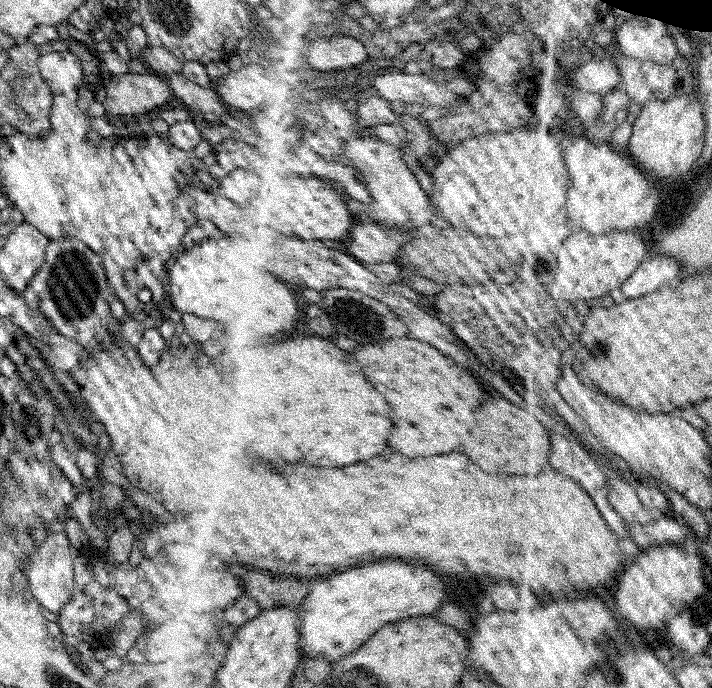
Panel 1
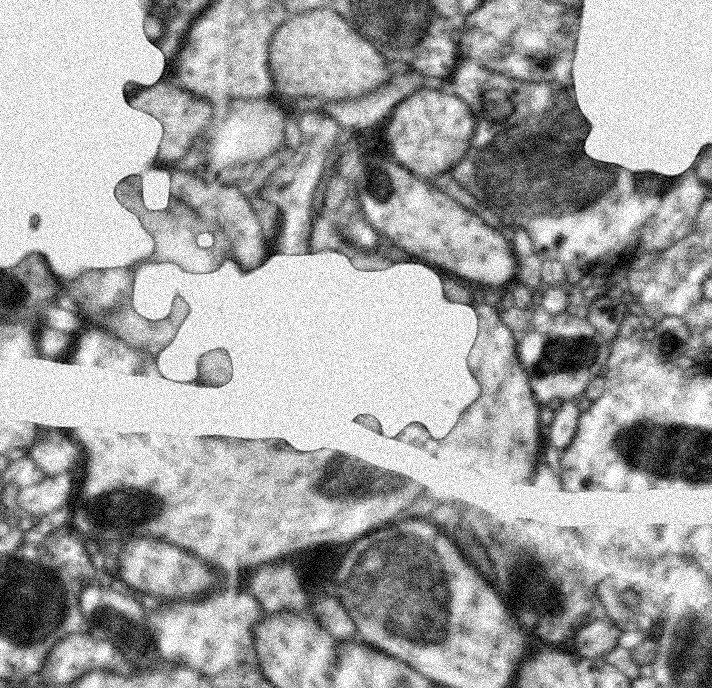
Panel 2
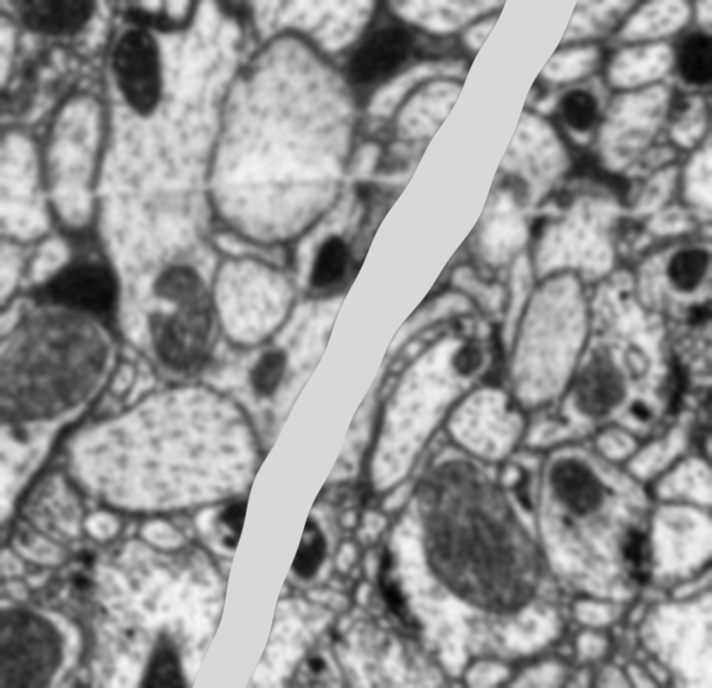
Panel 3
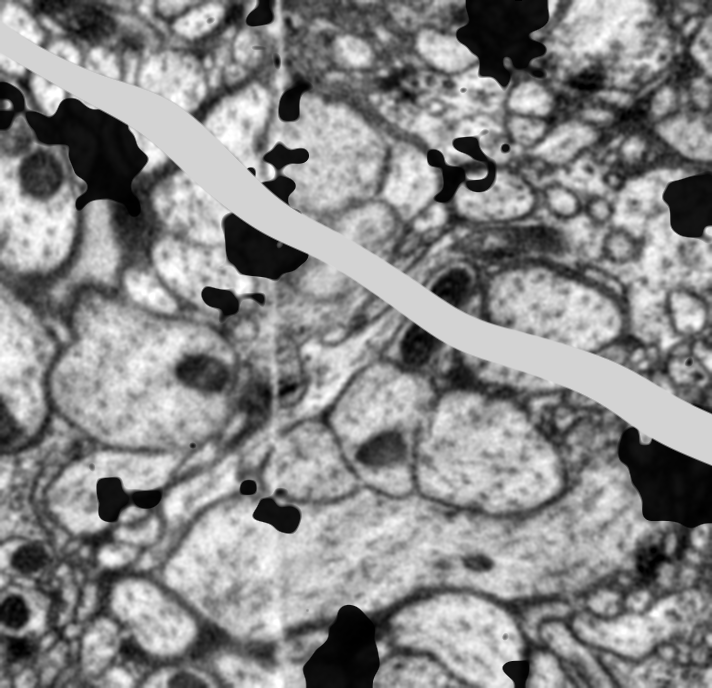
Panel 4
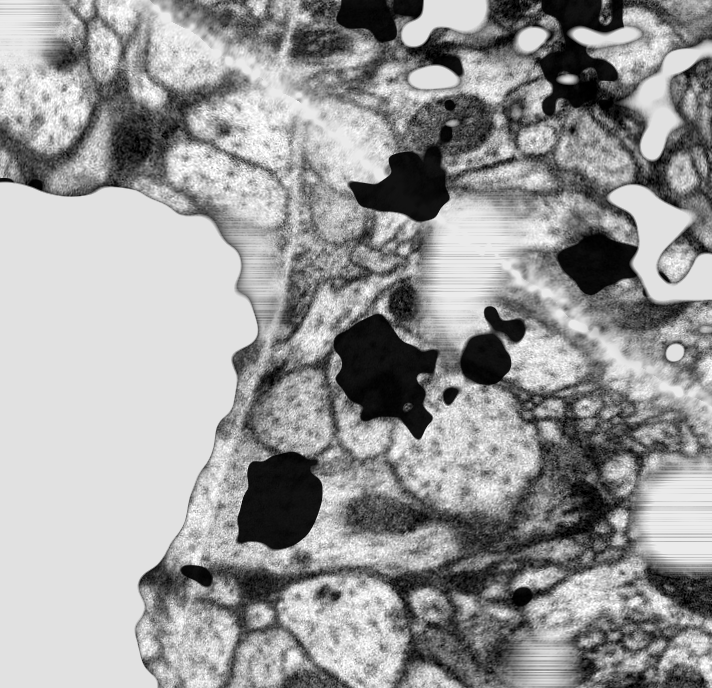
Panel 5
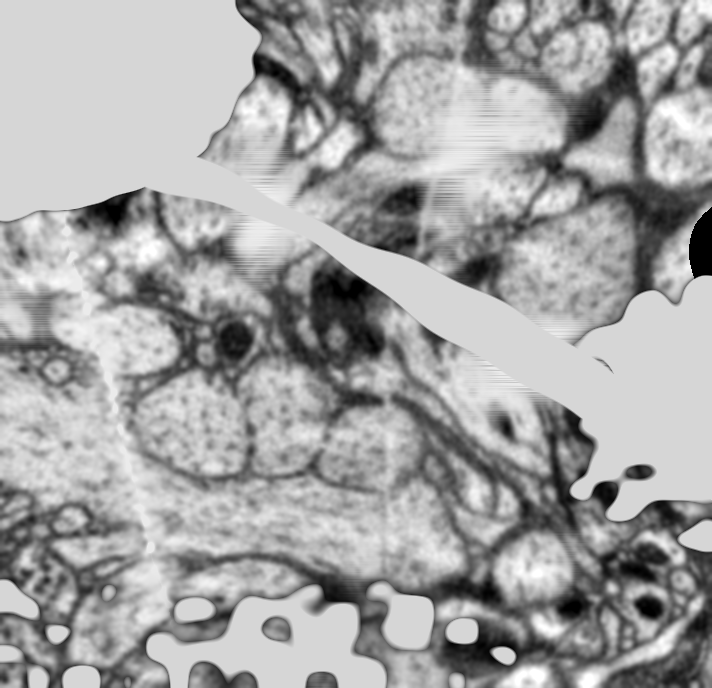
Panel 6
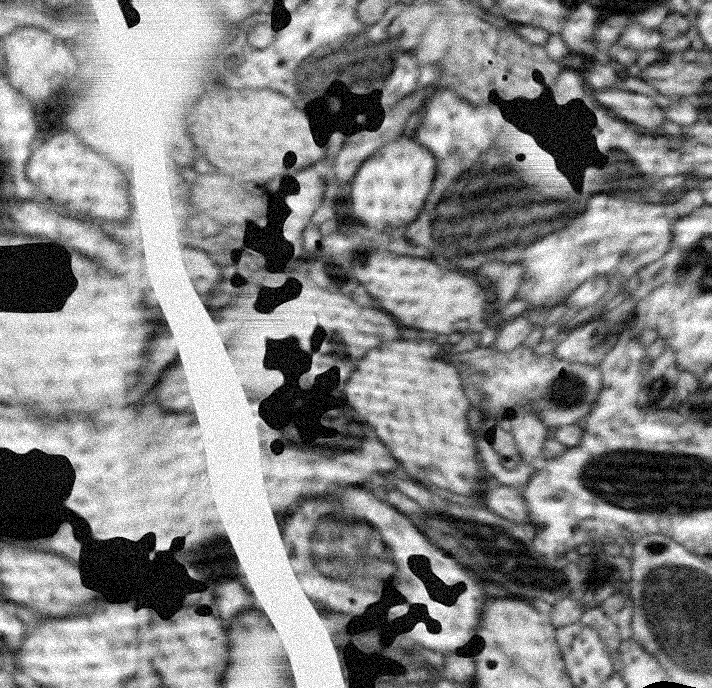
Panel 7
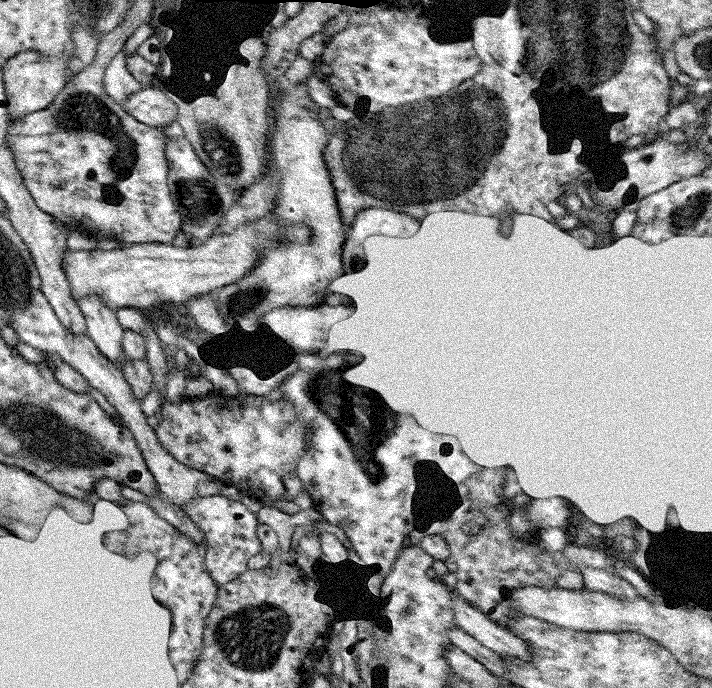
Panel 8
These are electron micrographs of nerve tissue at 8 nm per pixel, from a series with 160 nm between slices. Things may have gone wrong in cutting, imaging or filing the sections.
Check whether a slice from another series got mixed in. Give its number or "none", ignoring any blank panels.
8

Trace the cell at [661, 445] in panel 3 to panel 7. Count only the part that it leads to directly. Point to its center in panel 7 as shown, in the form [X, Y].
[435, 46]

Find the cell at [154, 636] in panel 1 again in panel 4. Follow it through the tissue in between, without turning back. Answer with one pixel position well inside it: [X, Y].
[560, 639]

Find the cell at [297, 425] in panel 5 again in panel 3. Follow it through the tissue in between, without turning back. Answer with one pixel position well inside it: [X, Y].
[251, 303]

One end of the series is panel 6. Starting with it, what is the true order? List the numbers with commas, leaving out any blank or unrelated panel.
6, 1, 4, 5, 7, 2, 3

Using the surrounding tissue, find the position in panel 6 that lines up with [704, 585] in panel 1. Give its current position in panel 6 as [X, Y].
[574, 586]

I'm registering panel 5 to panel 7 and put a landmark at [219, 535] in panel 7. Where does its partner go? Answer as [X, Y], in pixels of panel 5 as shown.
[275, 575]

